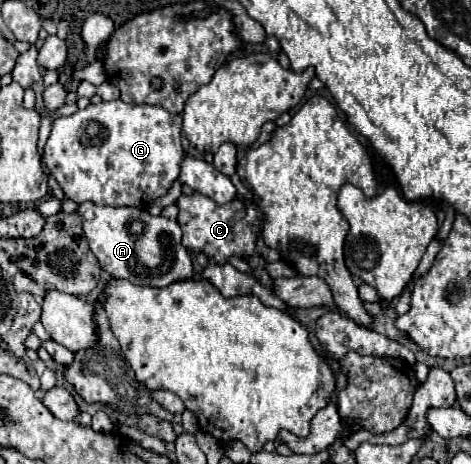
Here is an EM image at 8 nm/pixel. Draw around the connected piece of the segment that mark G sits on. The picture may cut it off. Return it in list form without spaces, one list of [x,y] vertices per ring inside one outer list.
[[[109,101],[79,109],[69,117],[53,121],[51,137],[43,149],[43,161],[51,175],[61,185],[67,199],[83,203],[93,201],[97,205],[129,205],[149,207],[155,199],[167,193],[173,181],[179,177],[179,165],[183,159],[181,147],[181,115],[169,113],[157,105],[129,105],[123,101]]]

